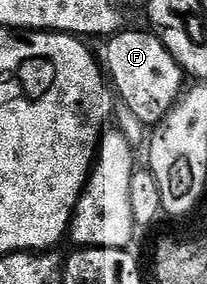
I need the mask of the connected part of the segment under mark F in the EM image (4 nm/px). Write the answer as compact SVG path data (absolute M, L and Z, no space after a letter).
M120 30L106 41L105 72L122 107L133 110L133 114L137 114L137 118L145 126L154 126L167 117L169 110L173 110L173 106L183 95L185 77L181 66L173 62L173 54L165 50L161 38L157 38L154 32L127 31Z

